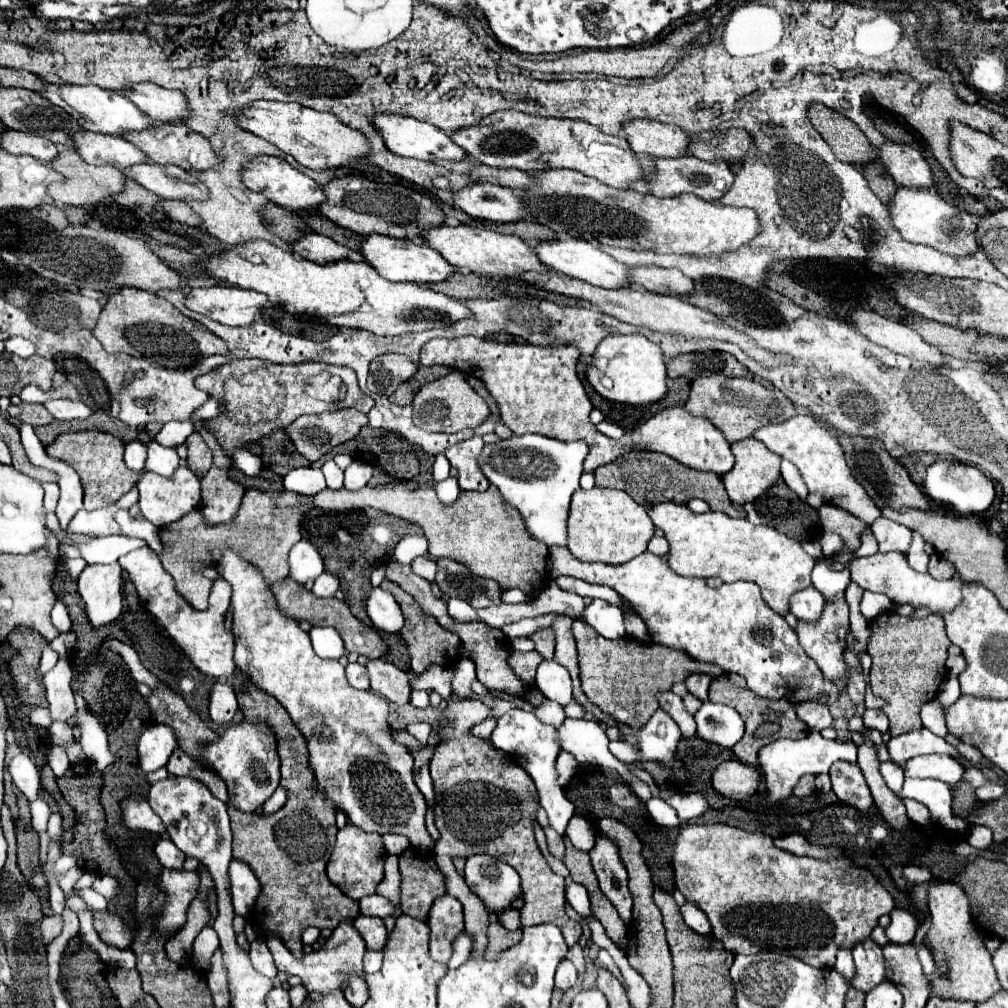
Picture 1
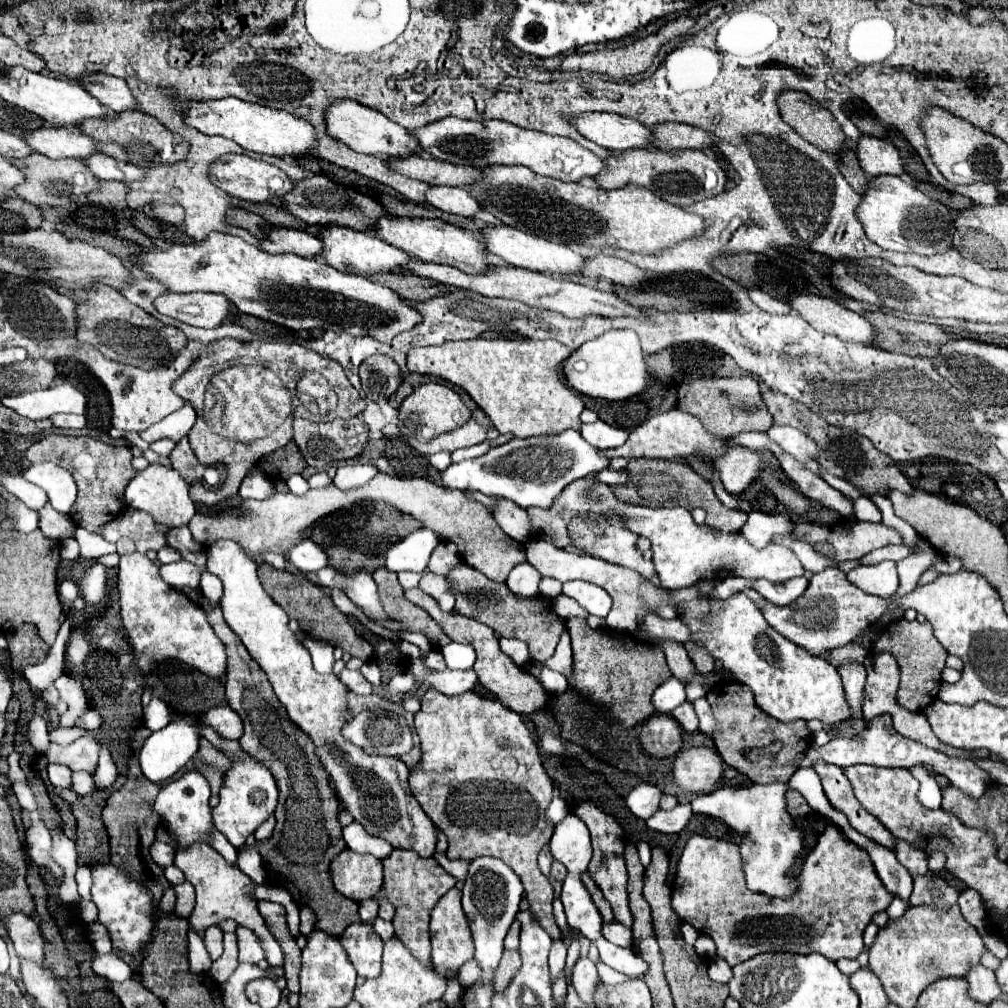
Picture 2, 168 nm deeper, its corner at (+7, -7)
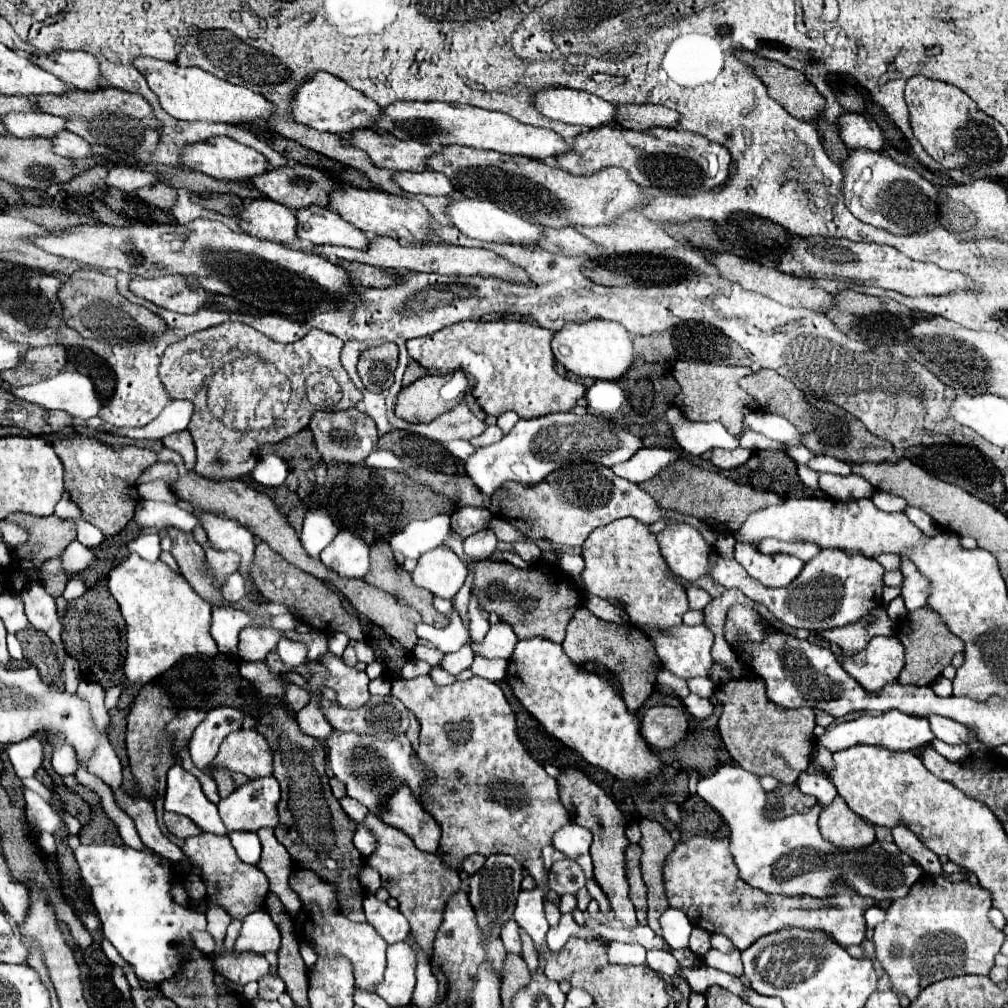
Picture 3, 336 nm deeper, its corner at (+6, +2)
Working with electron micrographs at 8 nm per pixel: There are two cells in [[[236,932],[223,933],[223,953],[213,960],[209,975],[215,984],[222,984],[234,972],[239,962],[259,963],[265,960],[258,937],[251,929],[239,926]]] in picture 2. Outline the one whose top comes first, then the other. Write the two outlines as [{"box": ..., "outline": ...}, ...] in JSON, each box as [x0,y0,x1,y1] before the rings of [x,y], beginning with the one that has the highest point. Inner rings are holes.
[{"box":[236,926,265,963],"outline":[[[239,926],[236,929],[237,948],[239,951],[239,962],[259,963],[260,960],[265,960],[264,952],[261,948],[261,943],[258,937],[251,929]]]},{"box":[209,932,239,984],"outline":[[[236,932],[223,933],[223,953],[218,960],[213,960],[209,975],[215,984],[222,984],[234,972],[239,963]]]}]

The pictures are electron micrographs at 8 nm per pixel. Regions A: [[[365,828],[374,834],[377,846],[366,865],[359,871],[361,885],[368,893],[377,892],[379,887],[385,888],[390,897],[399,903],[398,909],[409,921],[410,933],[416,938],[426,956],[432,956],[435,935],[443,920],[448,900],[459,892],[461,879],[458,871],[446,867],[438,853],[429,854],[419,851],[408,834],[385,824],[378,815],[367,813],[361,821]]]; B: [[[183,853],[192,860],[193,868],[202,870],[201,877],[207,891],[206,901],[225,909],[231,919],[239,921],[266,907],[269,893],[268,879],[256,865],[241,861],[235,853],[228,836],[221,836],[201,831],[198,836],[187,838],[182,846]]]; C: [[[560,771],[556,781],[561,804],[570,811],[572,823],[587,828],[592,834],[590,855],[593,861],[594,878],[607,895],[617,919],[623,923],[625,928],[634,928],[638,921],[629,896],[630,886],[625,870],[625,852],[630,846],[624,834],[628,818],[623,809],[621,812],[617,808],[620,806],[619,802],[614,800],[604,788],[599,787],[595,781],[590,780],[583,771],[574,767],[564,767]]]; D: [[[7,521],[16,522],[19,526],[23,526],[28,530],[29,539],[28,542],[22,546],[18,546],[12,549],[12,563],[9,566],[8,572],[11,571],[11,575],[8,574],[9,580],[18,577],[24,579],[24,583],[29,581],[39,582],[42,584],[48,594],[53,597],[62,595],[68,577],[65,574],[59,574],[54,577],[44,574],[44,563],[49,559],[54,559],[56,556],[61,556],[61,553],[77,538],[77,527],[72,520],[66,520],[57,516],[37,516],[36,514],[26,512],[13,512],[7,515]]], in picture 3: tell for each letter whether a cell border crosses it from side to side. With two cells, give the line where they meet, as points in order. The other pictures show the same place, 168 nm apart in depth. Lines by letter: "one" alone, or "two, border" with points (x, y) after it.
A: two, border (367, 861), (378, 873), (382, 886)
B: one
C: one
D: one

